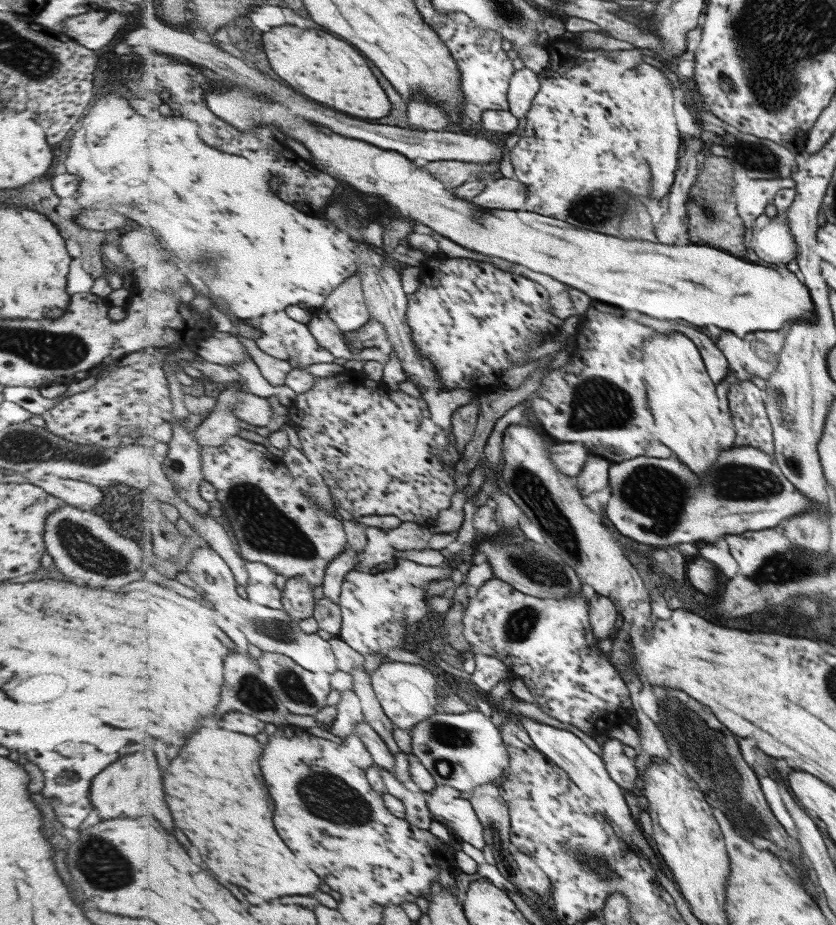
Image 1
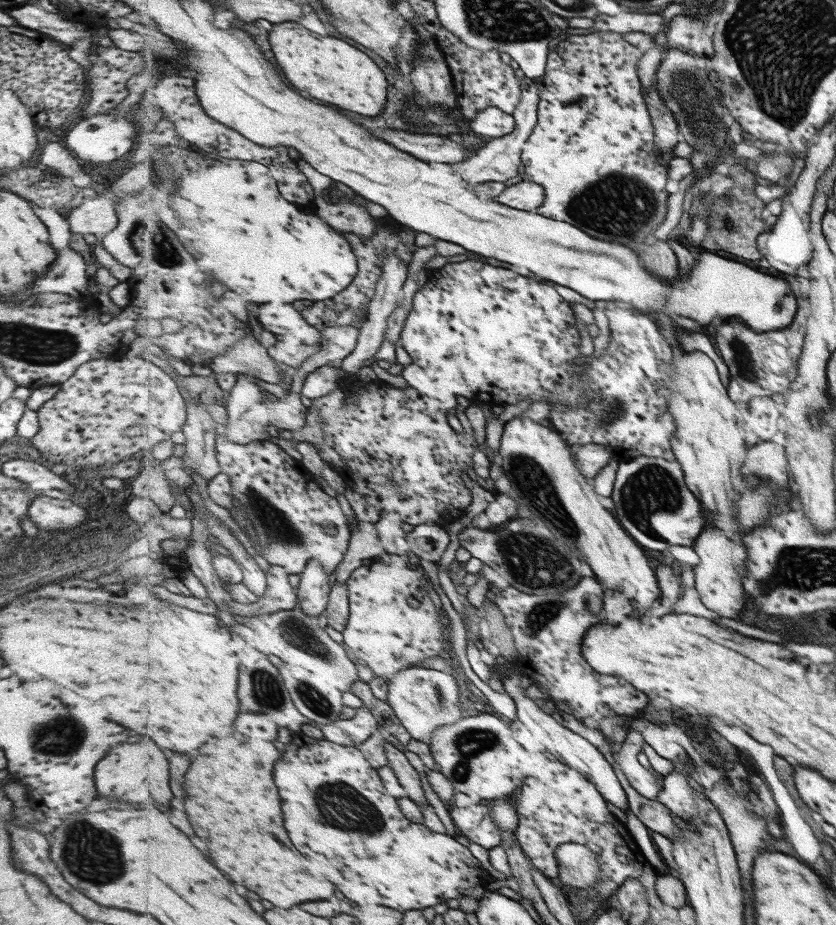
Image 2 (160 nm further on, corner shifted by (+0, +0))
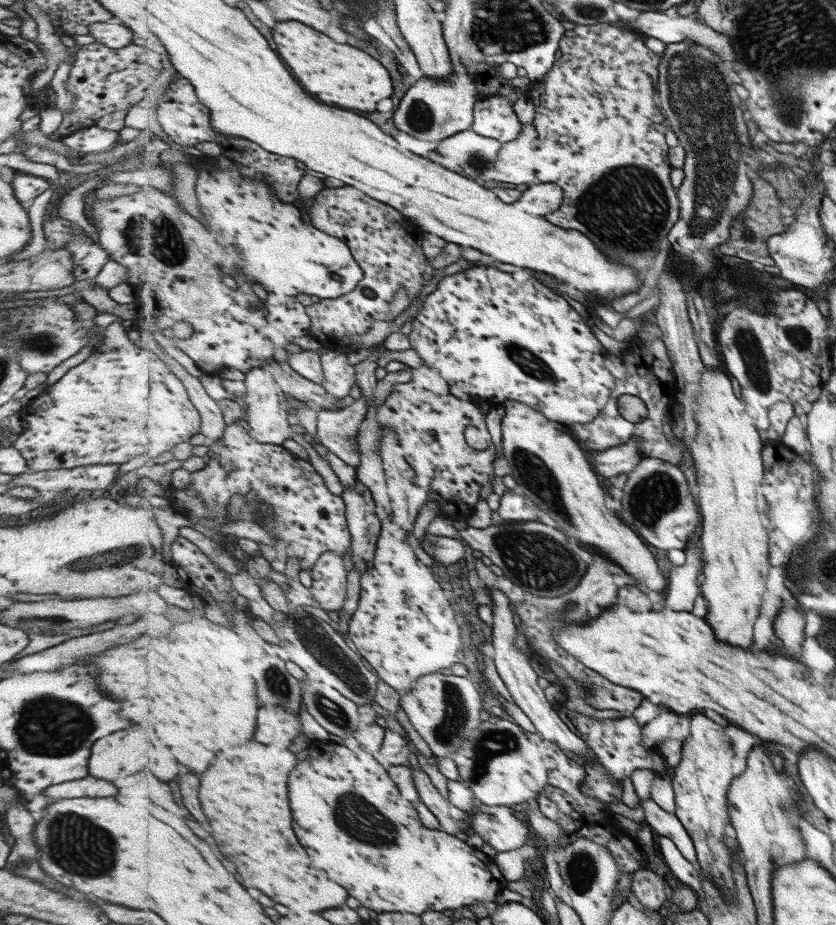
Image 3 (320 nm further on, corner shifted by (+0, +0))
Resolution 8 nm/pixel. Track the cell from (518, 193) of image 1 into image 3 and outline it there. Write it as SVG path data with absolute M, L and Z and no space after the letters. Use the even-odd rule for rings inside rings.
M536 183L523 191L515 206L522 212L547 217L563 207L564 190L557 183Z

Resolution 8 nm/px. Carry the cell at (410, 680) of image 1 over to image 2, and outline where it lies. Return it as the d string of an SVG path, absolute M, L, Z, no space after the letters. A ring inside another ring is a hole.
M415 666L398 672L395 678L391 678L387 683L387 702L395 709L399 720L414 739L430 744L434 730L446 724L455 724L458 720L463 720L463 717L467 714L462 704L458 678L451 671L439 671Z

